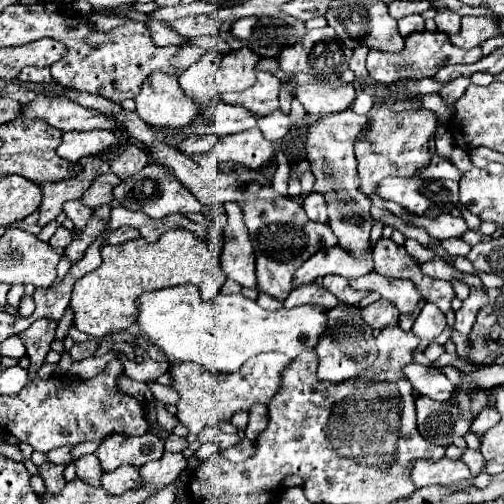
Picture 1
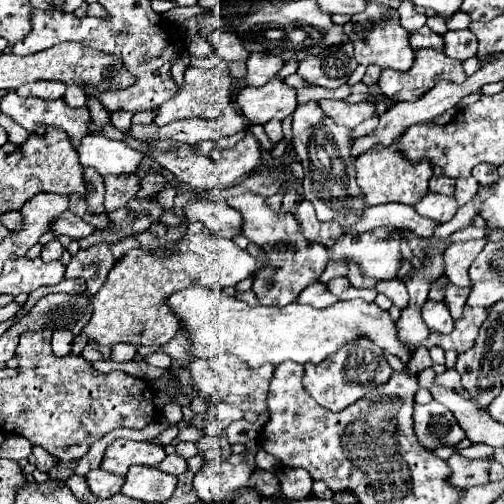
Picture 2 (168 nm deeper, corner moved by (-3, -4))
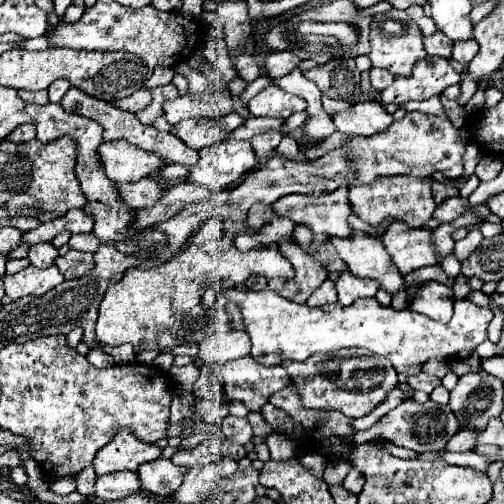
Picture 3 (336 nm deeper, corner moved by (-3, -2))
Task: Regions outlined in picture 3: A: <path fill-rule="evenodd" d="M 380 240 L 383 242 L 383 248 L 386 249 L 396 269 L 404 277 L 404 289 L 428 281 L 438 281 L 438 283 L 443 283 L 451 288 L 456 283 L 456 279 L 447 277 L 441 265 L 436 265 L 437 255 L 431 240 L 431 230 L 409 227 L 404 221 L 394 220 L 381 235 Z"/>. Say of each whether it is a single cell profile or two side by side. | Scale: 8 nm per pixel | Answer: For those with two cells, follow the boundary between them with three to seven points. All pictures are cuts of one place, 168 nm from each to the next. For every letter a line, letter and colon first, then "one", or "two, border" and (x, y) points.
A: two, border (435, 264), (428, 264), (417, 268), (404, 277)

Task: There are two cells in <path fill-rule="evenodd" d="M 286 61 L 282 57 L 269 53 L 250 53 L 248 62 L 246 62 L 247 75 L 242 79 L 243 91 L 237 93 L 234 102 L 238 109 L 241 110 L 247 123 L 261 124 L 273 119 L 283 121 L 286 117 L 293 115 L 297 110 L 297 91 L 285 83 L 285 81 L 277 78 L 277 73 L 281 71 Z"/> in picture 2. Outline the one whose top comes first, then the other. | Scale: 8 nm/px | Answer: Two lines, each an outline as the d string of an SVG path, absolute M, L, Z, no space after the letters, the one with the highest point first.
M250 53L246 62L247 75L241 83L246 86L262 87L269 83L270 79L277 78L286 61L282 57L269 53Z
M280 78L270 79L262 87L243 85L234 102L247 123L261 124L273 119L283 121L297 110L297 91Z

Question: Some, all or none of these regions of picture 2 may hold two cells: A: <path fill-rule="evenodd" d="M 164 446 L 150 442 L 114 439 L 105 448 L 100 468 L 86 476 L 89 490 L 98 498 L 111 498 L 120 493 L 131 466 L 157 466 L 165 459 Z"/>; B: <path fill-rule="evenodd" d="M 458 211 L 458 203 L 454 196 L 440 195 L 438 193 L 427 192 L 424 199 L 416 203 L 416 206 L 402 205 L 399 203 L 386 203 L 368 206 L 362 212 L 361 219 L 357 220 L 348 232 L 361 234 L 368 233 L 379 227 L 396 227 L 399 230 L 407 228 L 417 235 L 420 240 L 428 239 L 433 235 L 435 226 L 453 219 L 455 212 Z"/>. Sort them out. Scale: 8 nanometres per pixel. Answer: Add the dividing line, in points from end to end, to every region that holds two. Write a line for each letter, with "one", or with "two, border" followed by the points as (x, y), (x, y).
A: two, border (99, 468), (112, 472), (124, 476)
B: two, border (414, 206), (413, 208), (419, 214), (437, 223)

